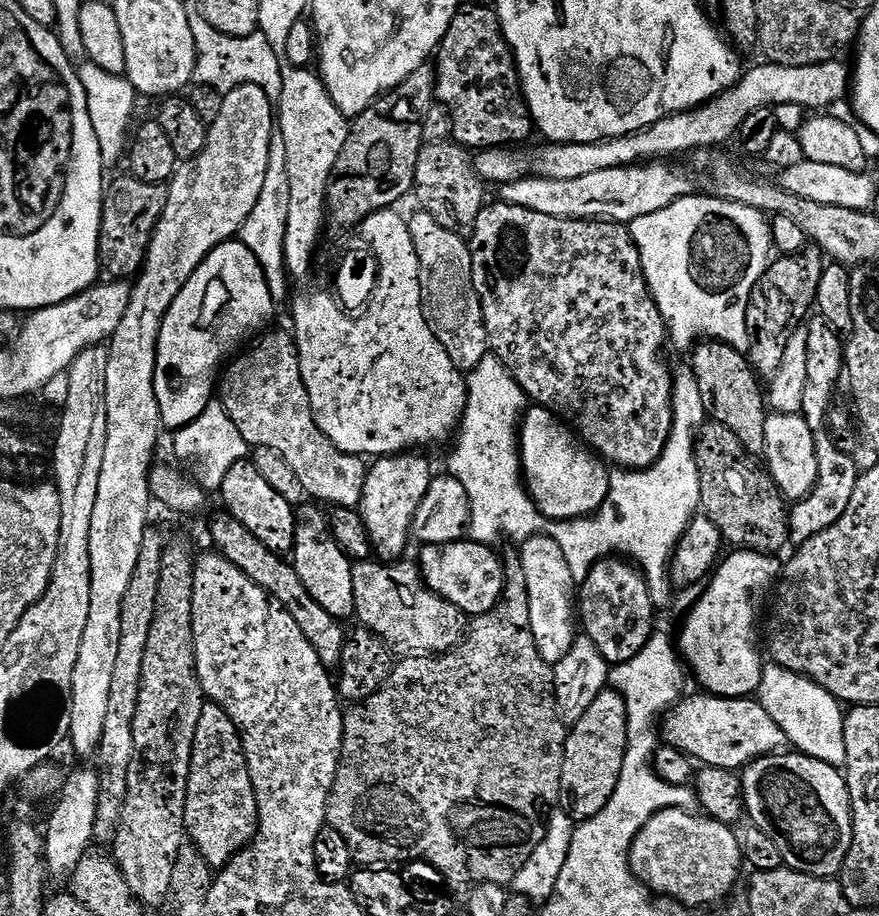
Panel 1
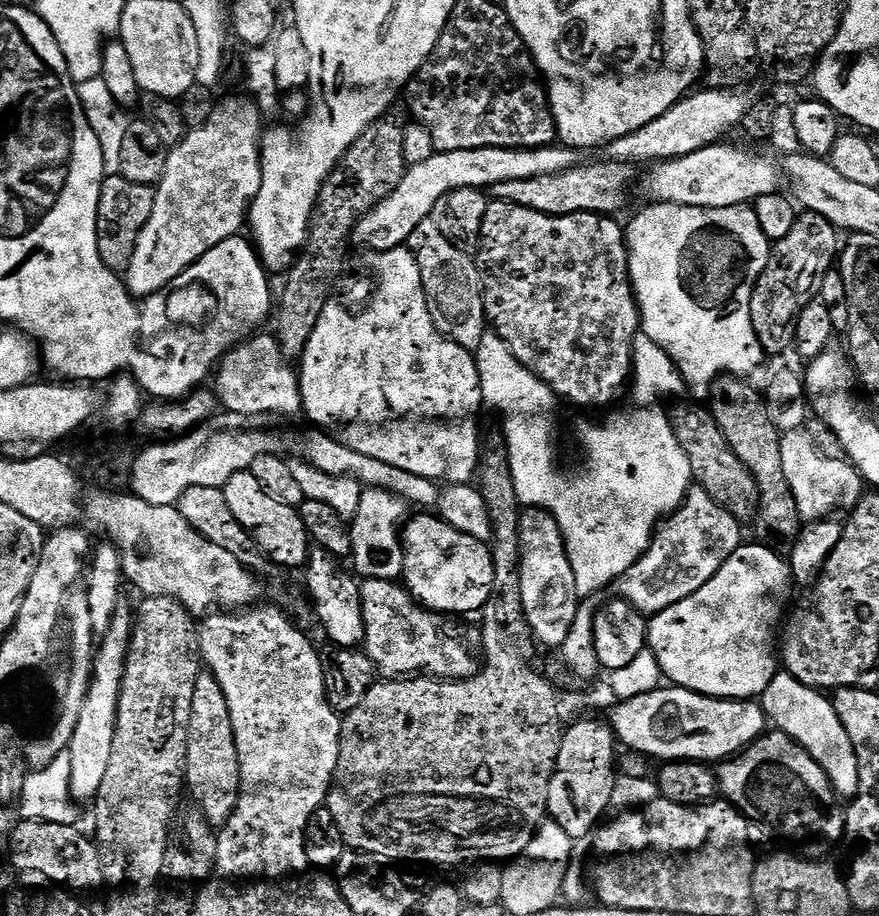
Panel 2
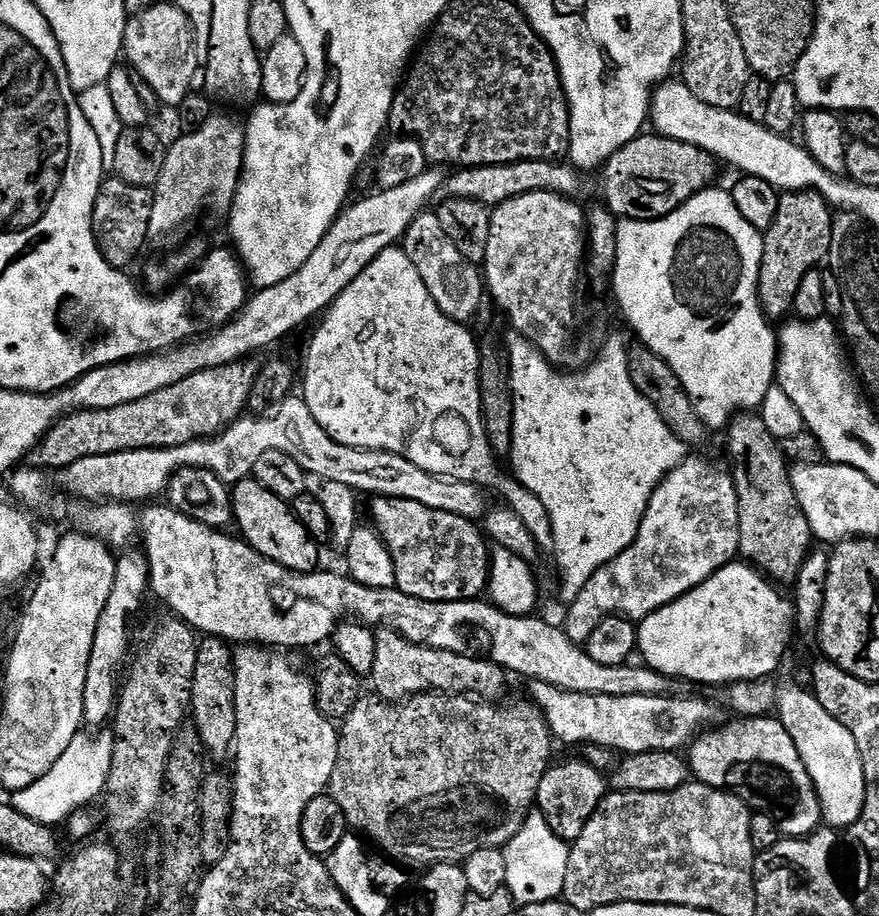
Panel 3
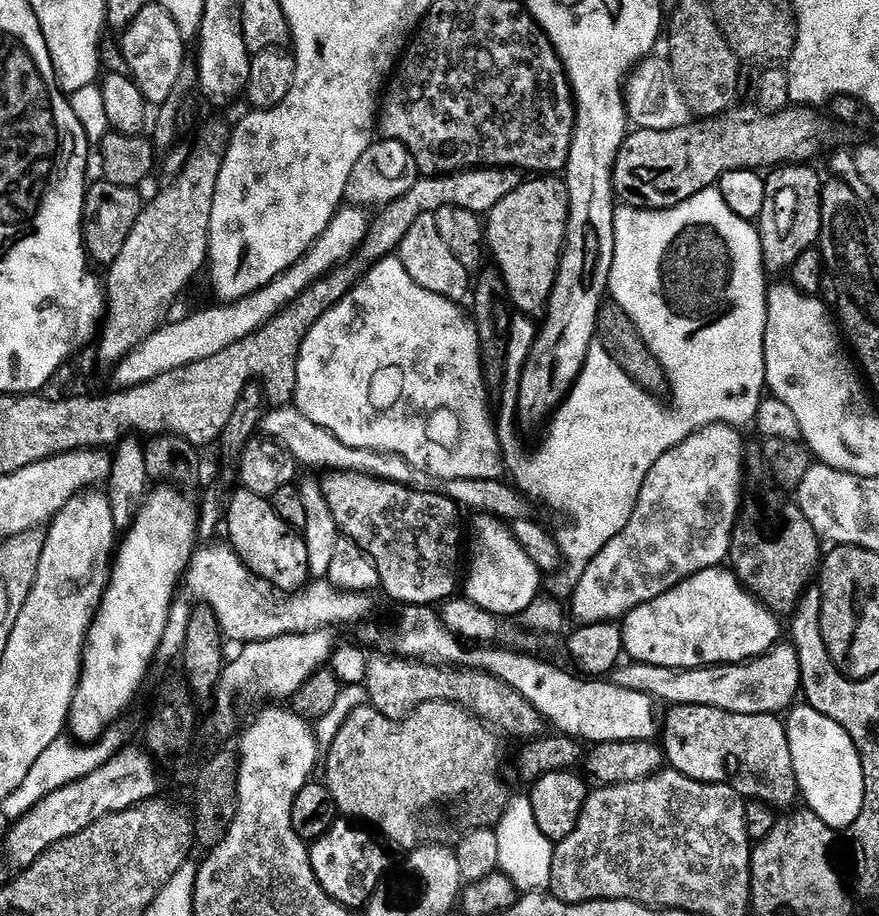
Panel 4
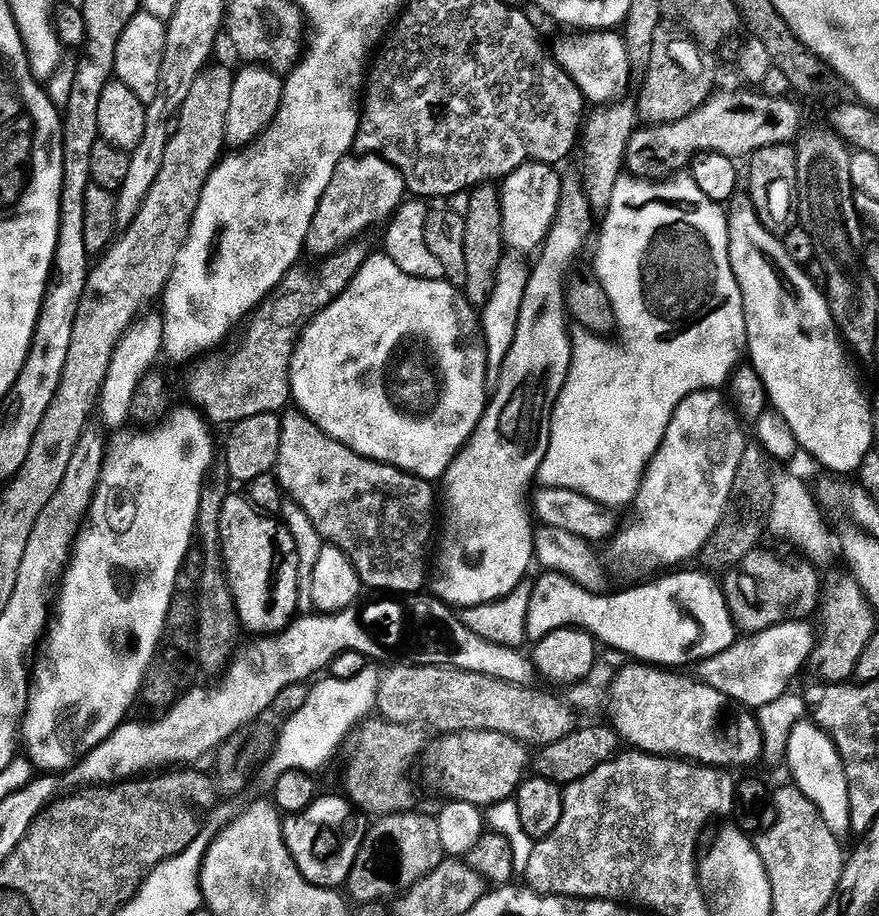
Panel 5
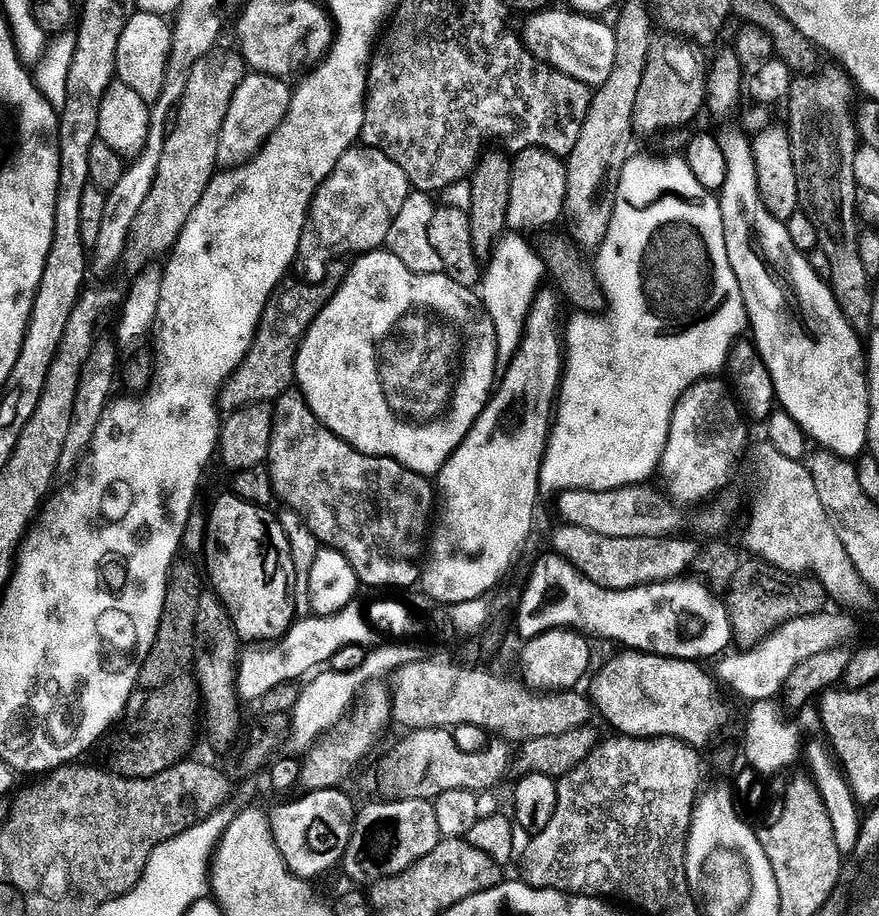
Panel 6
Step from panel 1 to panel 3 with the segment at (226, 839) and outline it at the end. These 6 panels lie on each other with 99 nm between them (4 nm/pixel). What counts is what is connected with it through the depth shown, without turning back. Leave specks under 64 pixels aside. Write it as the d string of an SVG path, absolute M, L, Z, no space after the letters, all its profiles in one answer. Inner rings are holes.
M218 636L199 641L196 650L196 669L192 674L190 716L200 735L200 743L216 756L229 755L236 742L236 686L234 683L234 656L229 645Z

